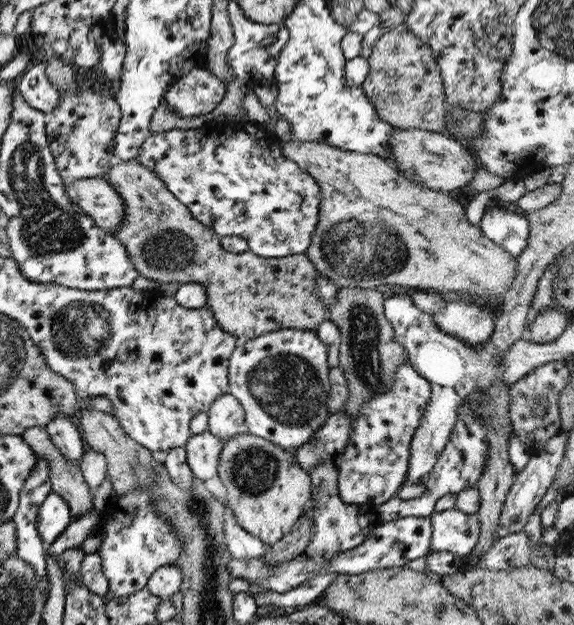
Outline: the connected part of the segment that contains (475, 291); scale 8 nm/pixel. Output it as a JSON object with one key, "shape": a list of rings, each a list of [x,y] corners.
{"shape":[[[285,141],[280,144],[281,154],[287,160],[294,161],[305,174],[308,174],[319,186],[319,211],[317,214],[315,229],[311,234],[308,249],[304,255],[308,261],[313,264],[314,271],[318,275],[326,277],[333,285],[339,288],[375,288],[377,285],[400,285],[401,287],[413,287],[421,289],[435,289],[441,295],[445,296],[462,296],[466,299],[475,301],[496,303],[504,299],[506,291],[509,289],[510,283],[514,280],[516,274],[516,259],[513,259],[509,253],[505,253],[499,245],[495,245],[493,241],[488,240],[478,228],[477,225],[471,225],[466,220],[464,212],[465,208],[457,200],[446,194],[441,194],[429,189],[421,189],[419,185],[407,181],[405,177],[401,177],[400,173],[385,160],[381,160],[372,154],[361,154],[356,152],[341,151],[325,145],[325,143],[317,143],[317,141]]]}

